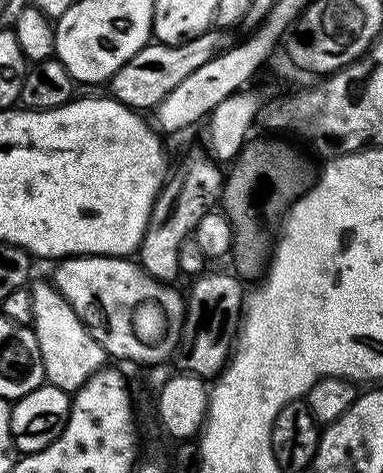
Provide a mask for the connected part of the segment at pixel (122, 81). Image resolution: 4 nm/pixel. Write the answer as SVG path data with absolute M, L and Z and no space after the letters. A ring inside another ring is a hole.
M210 31L199 35L195 39L185 41L181 45L163 45L150 43L132 57L119 71L115 71L107 82L108 92L113 100L123 103L128 109L145 111L141 109L156 110L157 104L168 93L175 91L179 83L191 75L191 71L199 71L203 63L213 60L214 57L226 46L226 34L221 31Z

